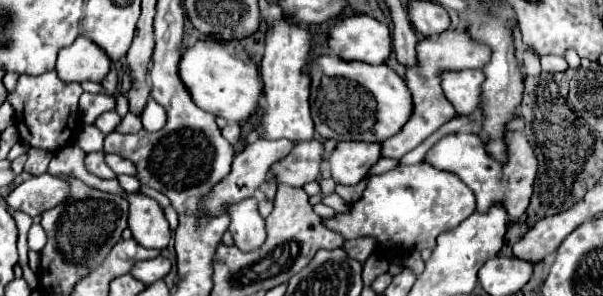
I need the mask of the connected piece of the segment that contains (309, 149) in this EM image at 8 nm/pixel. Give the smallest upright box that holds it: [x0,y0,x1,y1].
[271,139,323,187]

